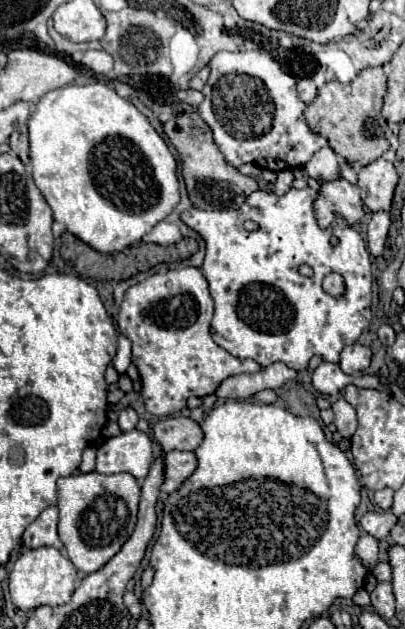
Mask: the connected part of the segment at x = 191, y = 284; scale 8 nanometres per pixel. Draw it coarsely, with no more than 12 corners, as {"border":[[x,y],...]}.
{"border":[[200,268],[126,290],[144,406],[186,408],[234,374],[260,372],[210,336]]}

